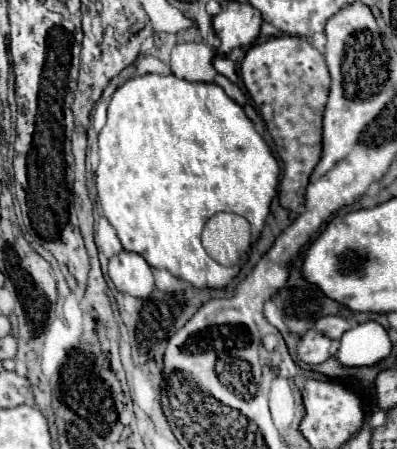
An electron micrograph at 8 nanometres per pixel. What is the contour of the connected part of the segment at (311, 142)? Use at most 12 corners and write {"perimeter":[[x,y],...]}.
{"perimeter":[[306,38],[252,46],[240,76],[304,204],[330,88]]}

